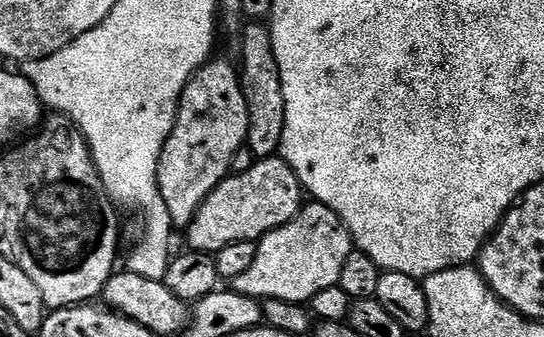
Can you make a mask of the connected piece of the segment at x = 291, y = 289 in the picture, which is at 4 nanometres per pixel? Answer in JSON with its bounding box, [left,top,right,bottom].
[232,200,352,304]

